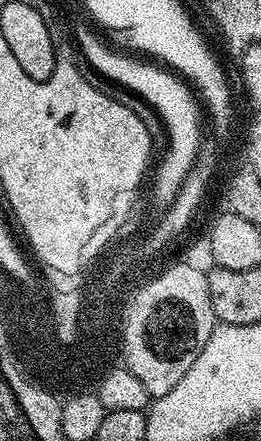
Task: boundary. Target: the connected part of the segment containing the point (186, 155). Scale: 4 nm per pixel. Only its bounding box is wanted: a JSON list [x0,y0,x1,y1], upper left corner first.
[83,34,203,212]

